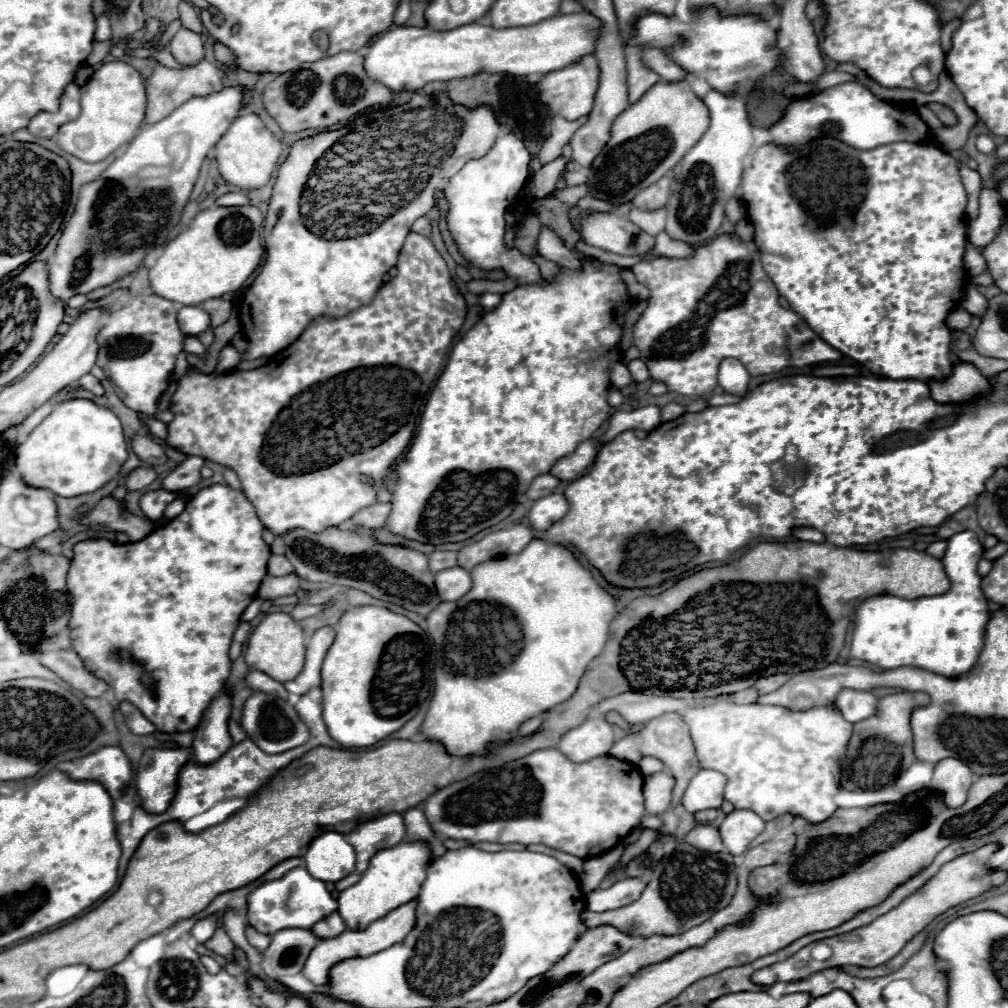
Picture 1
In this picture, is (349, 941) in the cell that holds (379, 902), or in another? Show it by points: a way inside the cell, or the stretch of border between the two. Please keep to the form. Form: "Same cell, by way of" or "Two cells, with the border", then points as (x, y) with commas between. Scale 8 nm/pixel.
Two cells, with the border (347, 929), (353, 931), (366, 930), (372, 922), (384, 918), (392, 910), (396, 910), (396, 908), (400, 908), (400, 906), (404, 906), (407, 903)

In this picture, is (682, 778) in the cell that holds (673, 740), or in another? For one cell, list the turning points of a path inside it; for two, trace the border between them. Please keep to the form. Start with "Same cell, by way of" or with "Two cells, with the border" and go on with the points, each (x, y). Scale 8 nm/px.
Same cell, by way of (679, 759)

